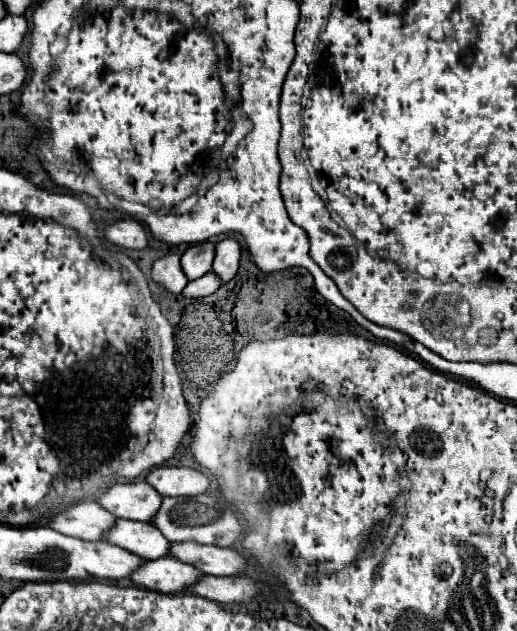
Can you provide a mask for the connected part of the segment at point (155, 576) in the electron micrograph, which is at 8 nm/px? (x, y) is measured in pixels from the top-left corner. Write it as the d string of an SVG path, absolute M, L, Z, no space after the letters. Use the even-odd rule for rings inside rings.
M161 557L139 565L139 569L135 569L135 575L131 575L131 581L159 593L181 593L201 575L203 573L199 573L199 569L187 563L181 563L173 557Z

